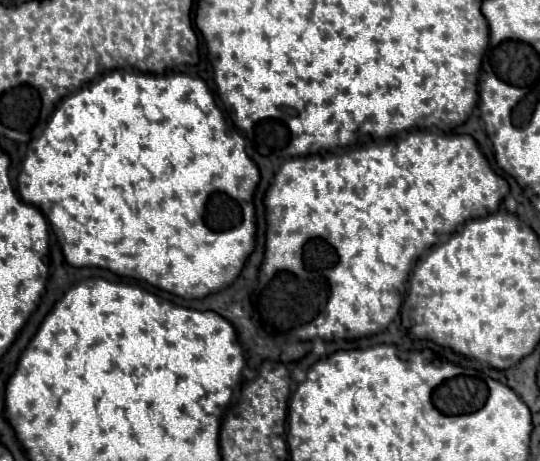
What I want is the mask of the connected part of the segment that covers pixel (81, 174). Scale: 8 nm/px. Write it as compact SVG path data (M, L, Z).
M116 69L100 75L96 81L80 89L78 93L66 97L52 115L52 121L44 129L44 133L34 141L24 159L22 173L18 175L18 193L26 203L34 203L50 221L58 241L62 245L64 257L74 267L96 265L110 269L116 275L142 279L154 287L180 295L184 299L206 297L208 293L216 293L222 287L230 285L242 271L248 255L254 251L254 235L256 235L256 209L254 209L254 191L260 181L260 171L256 163L246 155L246 141L234 125L228 125L216 99L208 85L202 79L173 72L168 75L152 75L140 71Z

